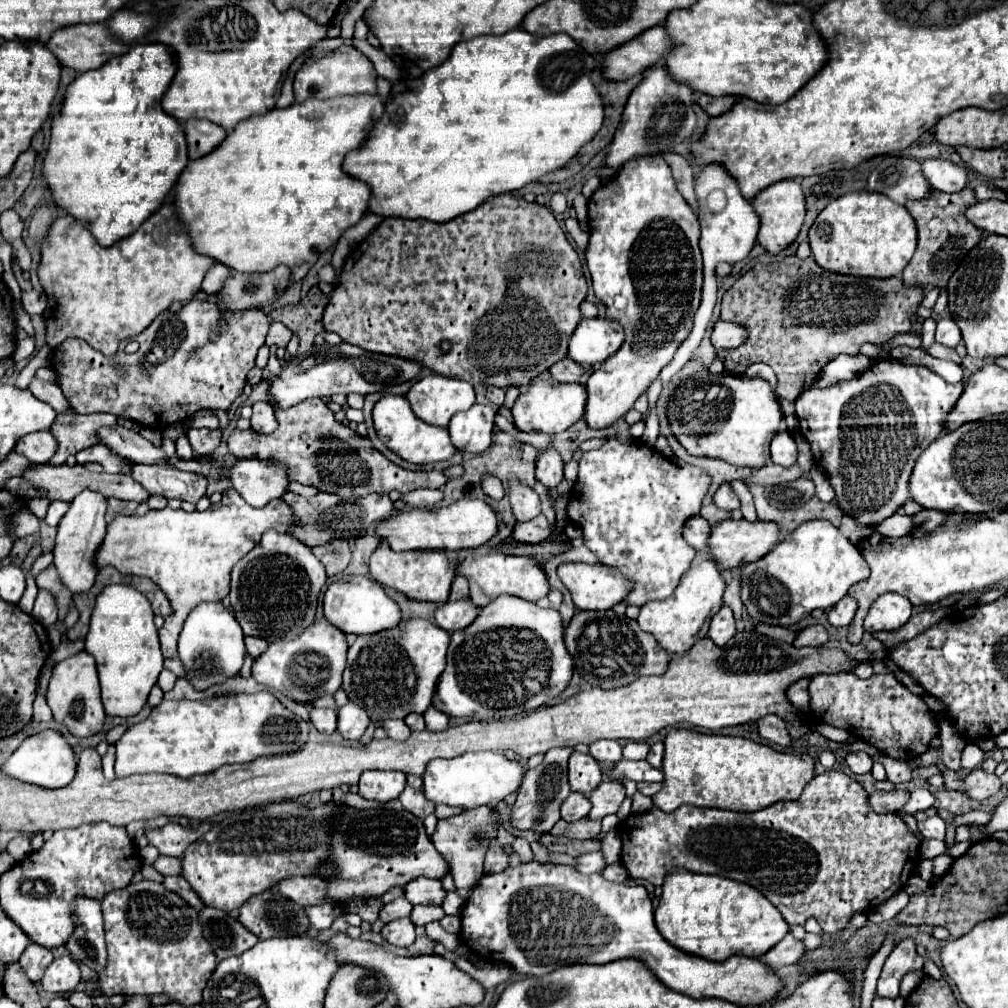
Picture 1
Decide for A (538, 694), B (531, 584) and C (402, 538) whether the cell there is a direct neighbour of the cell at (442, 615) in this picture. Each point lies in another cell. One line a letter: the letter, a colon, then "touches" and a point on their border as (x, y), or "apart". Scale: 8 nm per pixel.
A: touches (468, 625)
B: touches (474, 603)
C: apart

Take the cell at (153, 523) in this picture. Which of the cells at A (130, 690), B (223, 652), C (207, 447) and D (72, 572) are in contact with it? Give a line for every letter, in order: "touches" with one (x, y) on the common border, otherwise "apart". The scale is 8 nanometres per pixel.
A: touches (159, 643)
B: touches (188, 615)
C: apart
D: touches (98, 548)

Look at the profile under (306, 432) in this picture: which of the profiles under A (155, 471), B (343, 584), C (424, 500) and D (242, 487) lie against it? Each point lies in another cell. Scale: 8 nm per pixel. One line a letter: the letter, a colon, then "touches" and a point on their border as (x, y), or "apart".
A: apart
B: apart
C: touches (422, 488)
D: touches (269, 461)

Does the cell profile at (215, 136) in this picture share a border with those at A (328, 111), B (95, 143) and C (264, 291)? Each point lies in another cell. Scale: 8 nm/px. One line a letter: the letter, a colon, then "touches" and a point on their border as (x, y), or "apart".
A: touches (211, 150)
B: touches (185, 140)
C: apart

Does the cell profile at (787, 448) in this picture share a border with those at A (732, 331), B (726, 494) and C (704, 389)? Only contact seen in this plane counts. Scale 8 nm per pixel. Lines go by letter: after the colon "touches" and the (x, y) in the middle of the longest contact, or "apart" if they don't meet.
A: apart
B: apart
C: touches (770, 443)

